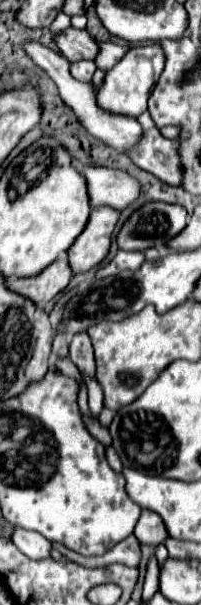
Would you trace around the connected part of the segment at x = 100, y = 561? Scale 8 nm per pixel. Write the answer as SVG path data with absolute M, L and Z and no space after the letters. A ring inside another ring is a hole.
M135 535L117 543L109 553L105 553L101 557L81 557L79 553L73 553L71 549L65 549L65 545L57 545L57 543L53 543L53 547L57 551L61 551L67 559L71 559L79 565L85 565L85 567L101 567L101 565L111 565L111 563L123 563L123 565L129 565L129 567L137 567L139 557L141 557L139 541L137 541Z

